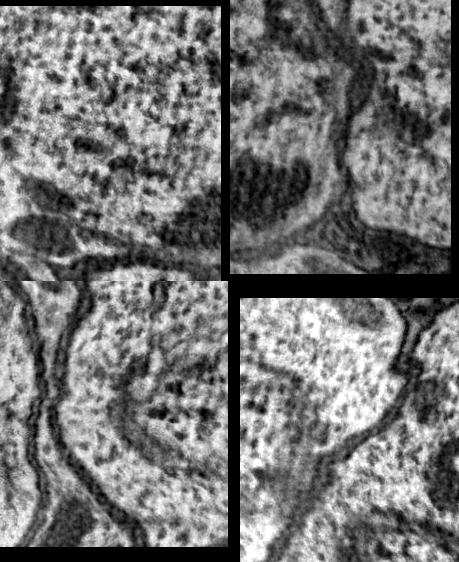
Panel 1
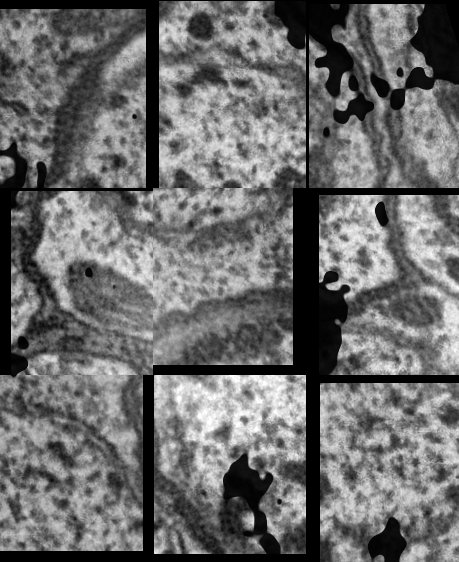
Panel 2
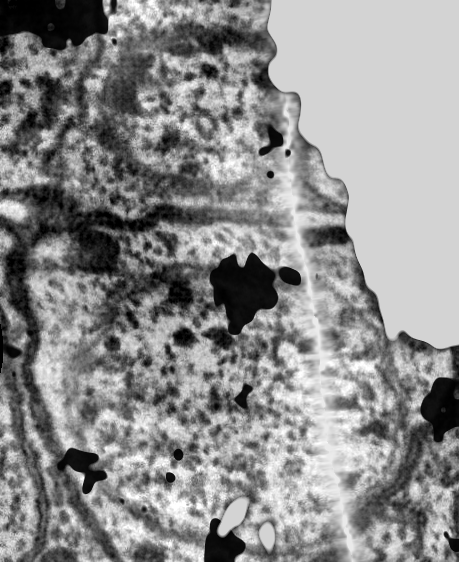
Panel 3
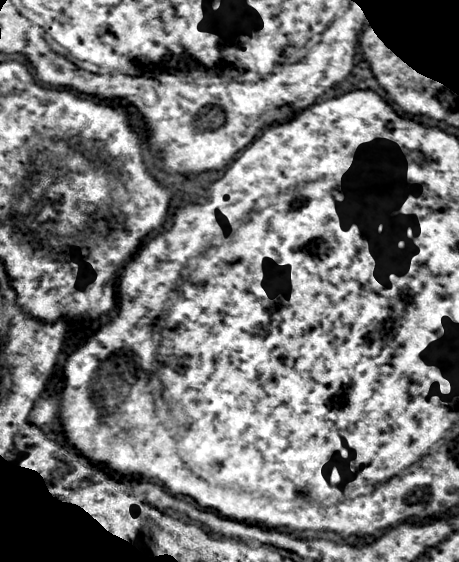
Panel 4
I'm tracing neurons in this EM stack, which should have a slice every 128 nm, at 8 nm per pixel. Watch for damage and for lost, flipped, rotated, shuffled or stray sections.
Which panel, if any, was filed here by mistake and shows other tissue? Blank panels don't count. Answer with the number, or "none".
none

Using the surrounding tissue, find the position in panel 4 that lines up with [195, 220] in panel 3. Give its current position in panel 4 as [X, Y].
[152, 271]

